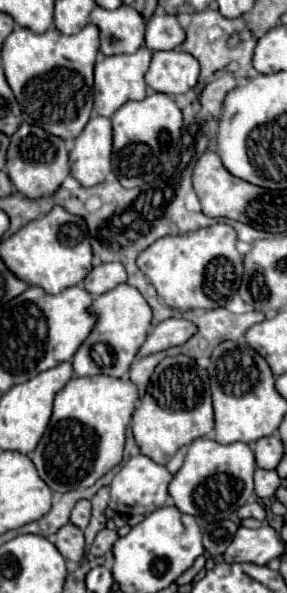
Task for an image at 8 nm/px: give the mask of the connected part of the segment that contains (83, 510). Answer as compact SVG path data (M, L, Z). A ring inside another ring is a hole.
M83 499L83 501L79 501L73 507L73 511L71 511L71 523L77 525L83 531L87 527L87 523L89 523L89 517L91 517L91 503L87 499Z

